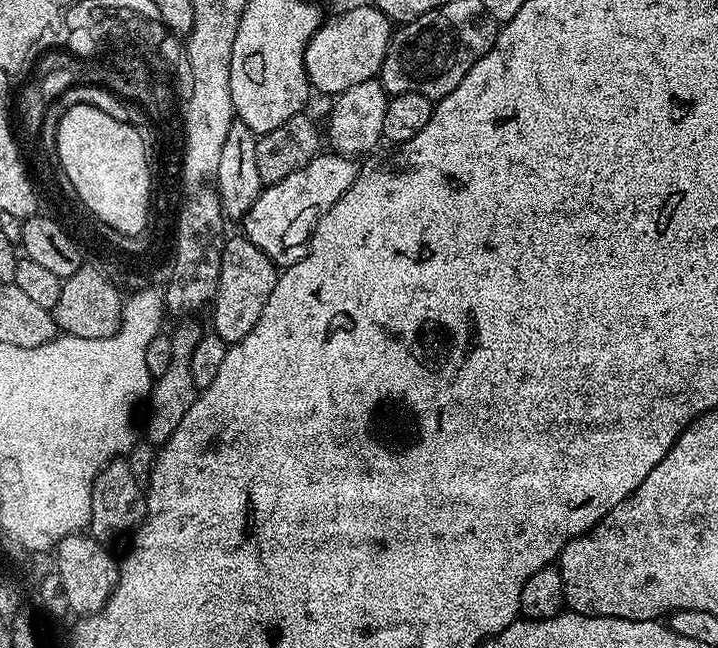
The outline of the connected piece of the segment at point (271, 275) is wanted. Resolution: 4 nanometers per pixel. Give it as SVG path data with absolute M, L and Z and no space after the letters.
M236 234L233 240L232 237L225 239L215 299L210 304L211 331L230 346L246 338L246 334L254 330L258 318L262 318L262 306L266 306L270 290L274 290L277 275L278 265L266 258L266 254L262 254L262 250L258 250L258 246L254 246L254 242L250 242L244 235Z

